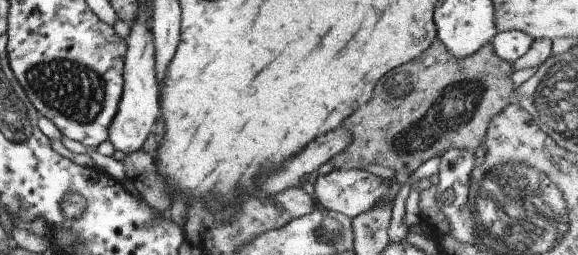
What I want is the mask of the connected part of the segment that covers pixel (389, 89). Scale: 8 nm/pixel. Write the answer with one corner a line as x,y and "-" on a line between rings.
439,40
433,41
427,50
407,64
385,72
373,88
373,98
341,122
341,126
350,133
350,144
328,161
332,171
363,169
369,164
376,164
393,170
399,185
405,184
405,178
423,162
443,150
466,149
474,154
476,148
484,144
491,117
508,105
509,94
514,90
510,78
513,71
509,62
501,60
493,52
490,42
465,58
453,58

